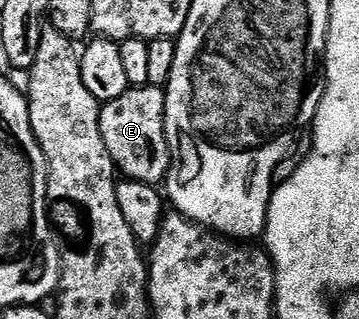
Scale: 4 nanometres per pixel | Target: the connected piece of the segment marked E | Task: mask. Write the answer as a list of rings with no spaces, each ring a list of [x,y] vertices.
[[[154,85],[133,86],[118,100],[110,100],[100,107],[102,140],[106,140],[108,155],[124,178],[133,178],[151,186],[163,183],[168,176],[170,151],[164,127],[166,112],[165,91]]]

